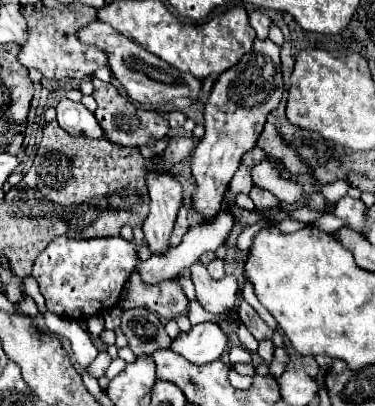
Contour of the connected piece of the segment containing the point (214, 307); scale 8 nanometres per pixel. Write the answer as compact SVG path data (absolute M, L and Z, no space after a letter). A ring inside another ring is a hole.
M200 261L190 266L192 282L196 286L196 298L210 314L226 314L236 300L236 278L224 276L222 280L214 280Z

